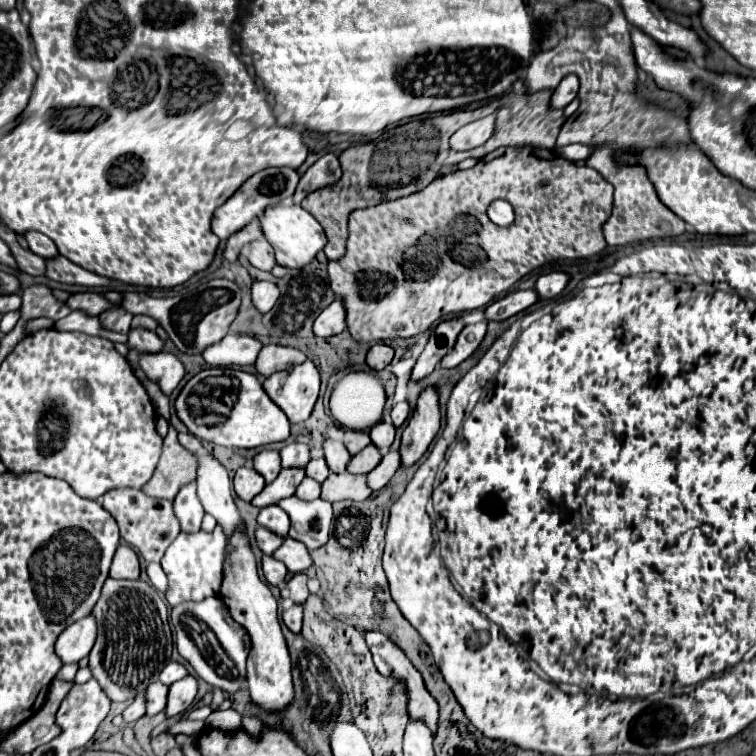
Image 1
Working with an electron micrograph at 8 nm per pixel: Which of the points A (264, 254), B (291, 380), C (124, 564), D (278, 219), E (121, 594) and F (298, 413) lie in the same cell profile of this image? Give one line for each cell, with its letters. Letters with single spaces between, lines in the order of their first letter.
A
B F
C
D
E

